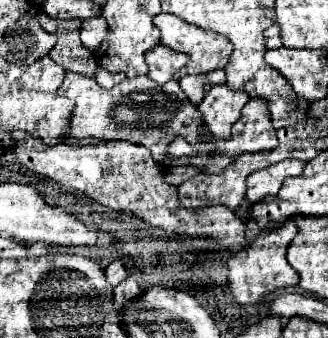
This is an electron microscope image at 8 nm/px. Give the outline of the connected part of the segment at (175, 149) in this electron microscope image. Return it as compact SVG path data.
M176 138L176 140L174 140L170 146L168 146L166 154L168 154L168 158L180 158L180 156L196 156L196 154L198 154L198 150L196 150L192 144L188 144L184 138Z

